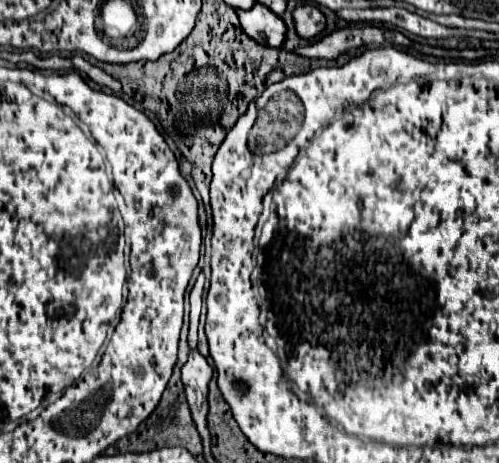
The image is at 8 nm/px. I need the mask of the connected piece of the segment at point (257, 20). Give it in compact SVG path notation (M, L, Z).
M254 4L250 10L236 10L240 26L246 36L256 40L258 44L268 44L272 48L280 48L284 42L286 26L284 22L270 12L262 4Z

